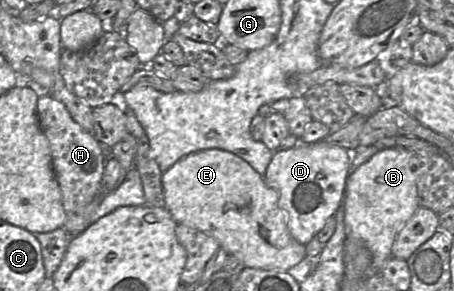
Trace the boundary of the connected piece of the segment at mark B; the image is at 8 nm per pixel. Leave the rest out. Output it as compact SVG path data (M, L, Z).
M403 147L386 148L380 150L347 177L342 202L346 236L358 236L367 244L372 254L370 275L381 274L385 262L392 257L391 247L395 236L420 207L416 183L417 168L418 155L414 152Z

